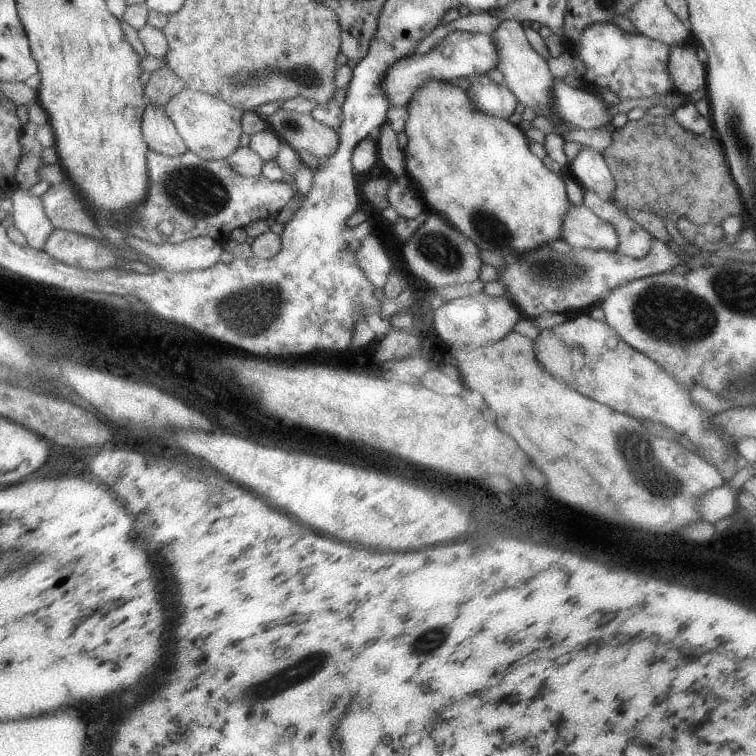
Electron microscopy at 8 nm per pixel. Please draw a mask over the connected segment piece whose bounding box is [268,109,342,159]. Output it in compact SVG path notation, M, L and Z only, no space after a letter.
M280 109L272 116L269 116L268 120L277 134L284 141L290 142L298 151L305 150L320 159L326 159L334 155L341 148L340 132L316 120L312 113L290 112L290 110Z

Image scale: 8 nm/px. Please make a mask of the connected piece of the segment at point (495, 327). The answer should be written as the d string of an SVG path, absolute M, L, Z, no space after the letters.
M484 292L454 299L435 310L435 330L447 343L460 347L482 347L498 342L514 329L520 320L519 309L505 297L488 296Z

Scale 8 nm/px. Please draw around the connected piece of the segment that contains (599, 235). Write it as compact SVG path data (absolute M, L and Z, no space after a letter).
M571 204L564 216L562 239L570 246L592 250L618 250L620 238L610 222L601 220L584 204Z

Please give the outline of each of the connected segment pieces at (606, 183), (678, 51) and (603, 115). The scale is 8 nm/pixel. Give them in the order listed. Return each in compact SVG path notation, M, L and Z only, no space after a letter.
M584 146L578 156L571 162L572 172L580 182L583 190L596 192L602 200L614 201L614 188L616 180L608 167L603 154Z
M686 43L672 47L668 66L677 93L690 96L700 86L706 86L705 64L700 62L694 46Z
M554 79L554 112L578 129L599 129L612 121L609 105L596 96L594 89L572 88L563 79Z

